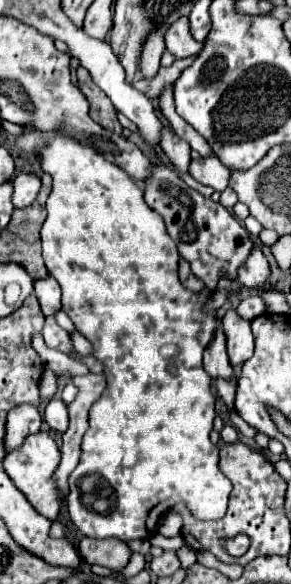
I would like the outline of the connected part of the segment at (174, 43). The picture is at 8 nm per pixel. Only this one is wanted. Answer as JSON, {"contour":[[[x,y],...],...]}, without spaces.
{"contour":[[[182,16],[178,22],[174,22],[166,32],[166,50],[174,54],[176,58],[186,58],[192,54],[198,54],[203,48],[203,43],[192,38],[188,18]]]}

